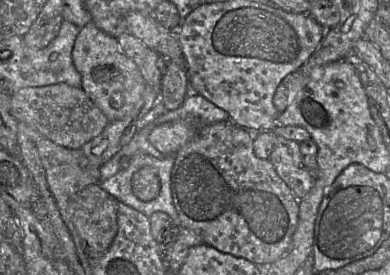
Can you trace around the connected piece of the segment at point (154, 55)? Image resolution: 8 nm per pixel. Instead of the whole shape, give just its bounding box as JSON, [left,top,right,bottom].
[117,33,166,85]

